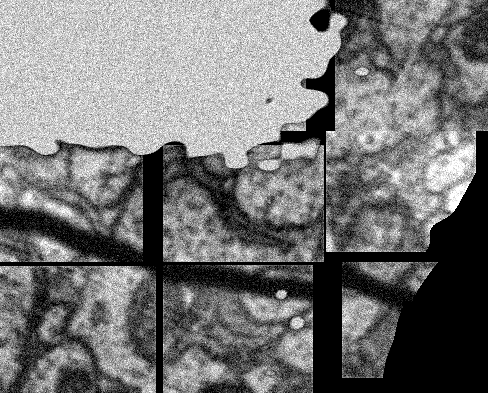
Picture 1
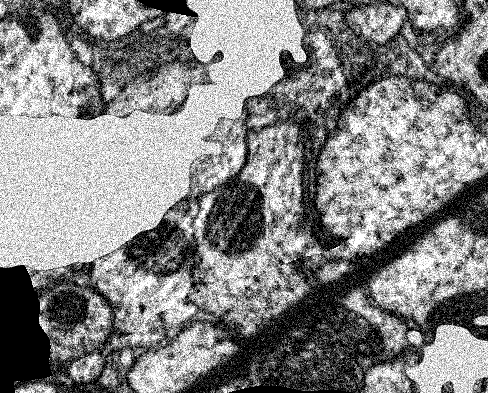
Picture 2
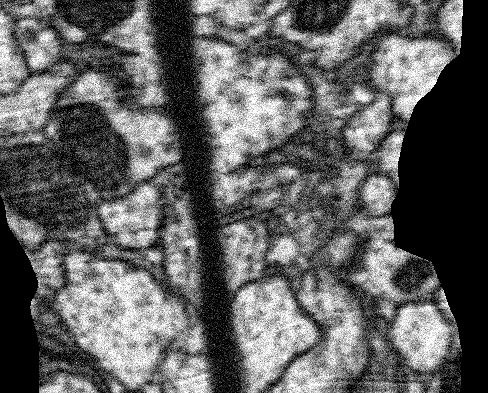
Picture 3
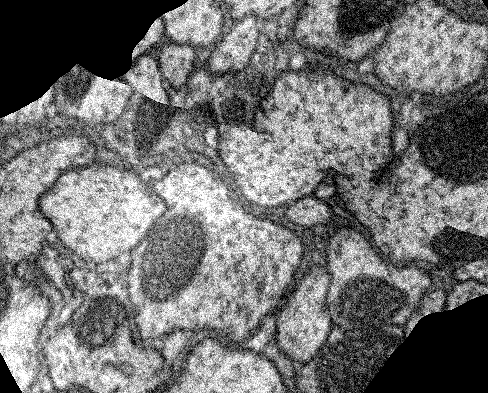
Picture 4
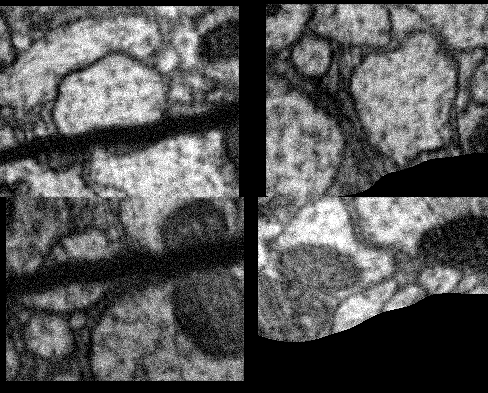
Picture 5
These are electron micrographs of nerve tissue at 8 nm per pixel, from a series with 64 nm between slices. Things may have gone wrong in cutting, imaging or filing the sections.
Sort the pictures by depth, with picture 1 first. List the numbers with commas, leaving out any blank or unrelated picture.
1, 3, 2, 5, 4

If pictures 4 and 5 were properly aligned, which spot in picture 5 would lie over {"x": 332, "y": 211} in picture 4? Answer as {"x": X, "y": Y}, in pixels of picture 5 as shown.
{"x": 67, "y": 349}

